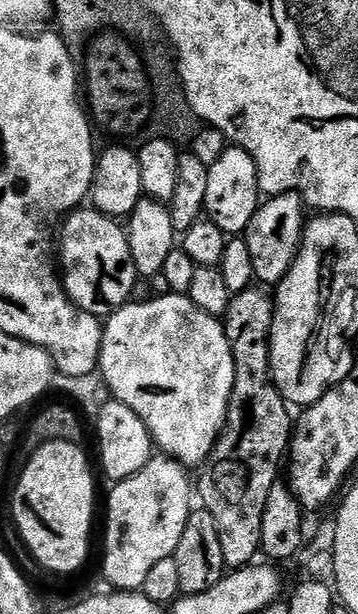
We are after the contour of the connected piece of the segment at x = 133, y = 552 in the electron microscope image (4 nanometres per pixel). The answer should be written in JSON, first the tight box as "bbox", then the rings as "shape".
{"bbox":[103,454,193,593],"shape":[[[166,454],[152,455],[151,461],[136,476],[118,481],[107,496],[107,549],[103,552],[103,576],[115,590],[134,593],[142,589],[149,570],[161,562],[161,558],[174,556],[181,534],[190,518],[193,505],[193,484],[187,481],[188,469]]]}

